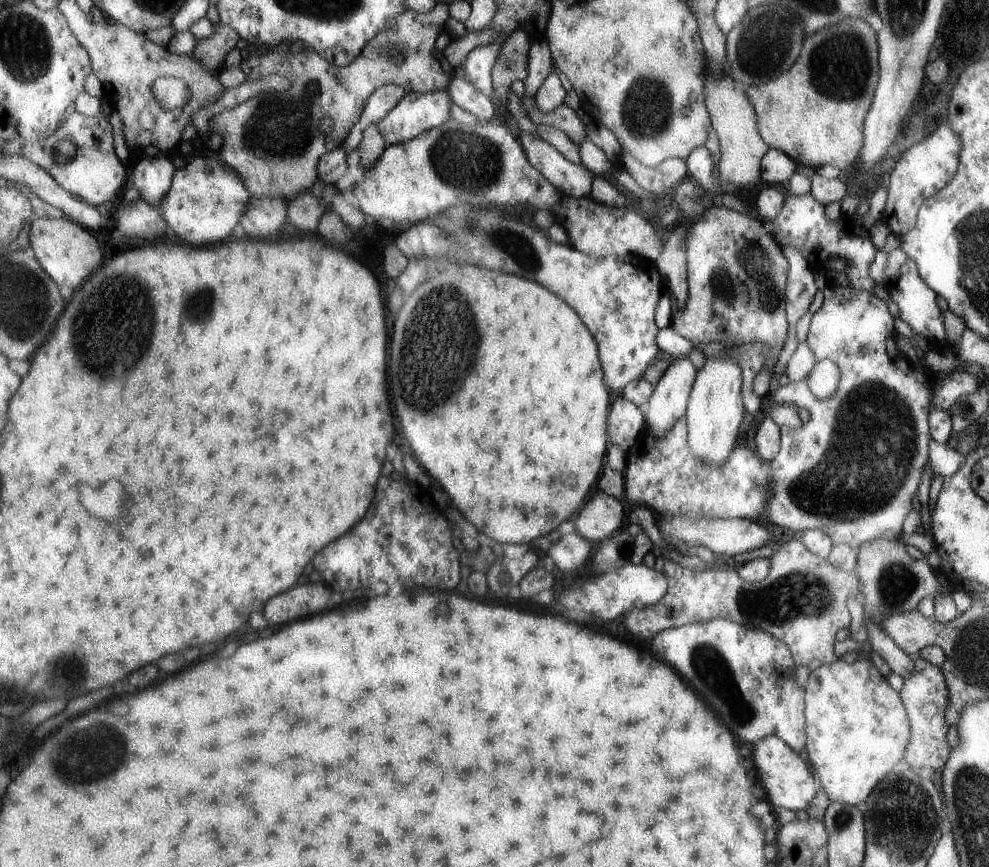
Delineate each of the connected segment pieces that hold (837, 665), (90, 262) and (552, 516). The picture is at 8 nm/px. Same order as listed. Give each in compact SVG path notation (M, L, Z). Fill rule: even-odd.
M857 652L857 660L847 664L837 658L831 664L821 664L815 668L805 688L805 754L815 770L817 786L823 790L829 802L841 802L847 806L857 806L867 800L869 792L881 782L893 766L899 766L899 760L905 752L905 744L909 740L909 724L907 714L901 704L899 692L889 688L887 678L879 674L873 666L869 652Z
M67 216L65 218L39 218L39 220L35 218L29 224L27 234L31 238L31 250L35 252L37 260L59 286L69 286L77 290L87 278L91 278L99 270L99 266L103 266L103 254L99 250L97 238Z
M455 264L447 270L435 274L425 284L417 288L409 296L409 300L401 306L395 326L393 326L393 340L391 340L391 362L389 362L389 376L391 376L391 396L395 412L399 412L399 420L403 430L419 456L421 464L445 486L451 494L451 500L457 508L471 520L483 534L491 536L499 542L513 542L513 544L527 544L535 538L553 532L559 524L573 518L579 510L583 510L585 502L593 494L609 450L607 438L607 420L613 410L611 406L611 392L605 378L605 368L601 362L601 346L597 336L587 328L585 320L573 310L565 300L557 294L541 286L539 282L521 278L517 274L495 272L479 266L469 264Z

